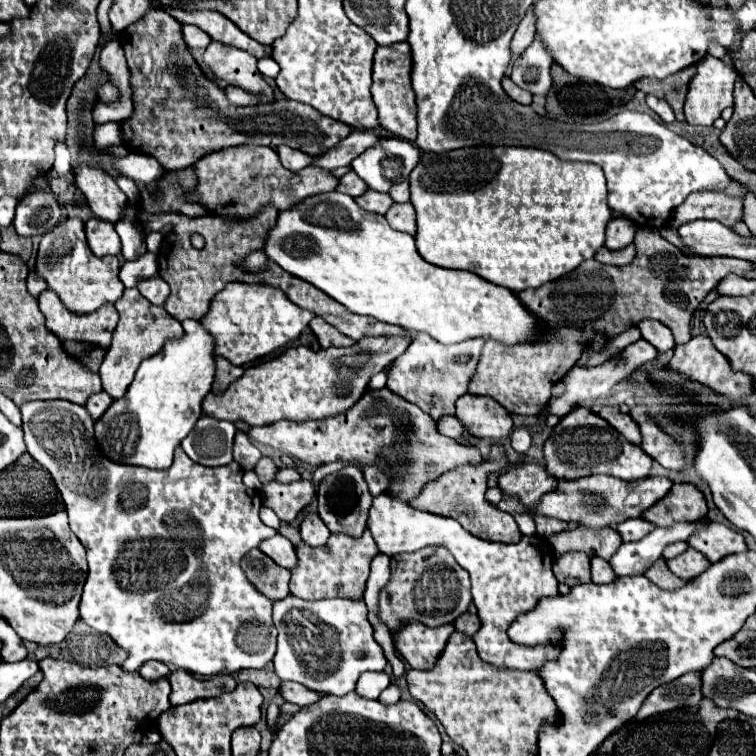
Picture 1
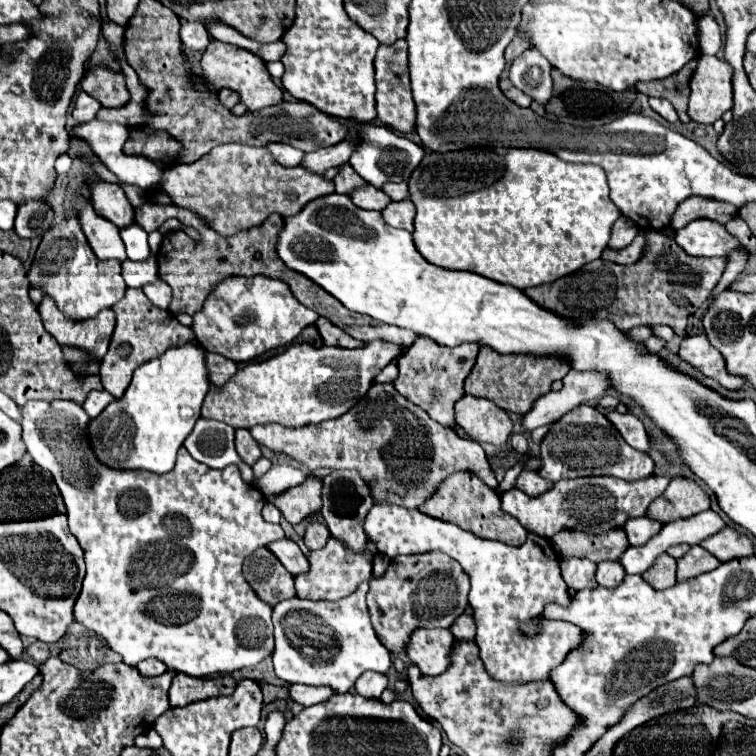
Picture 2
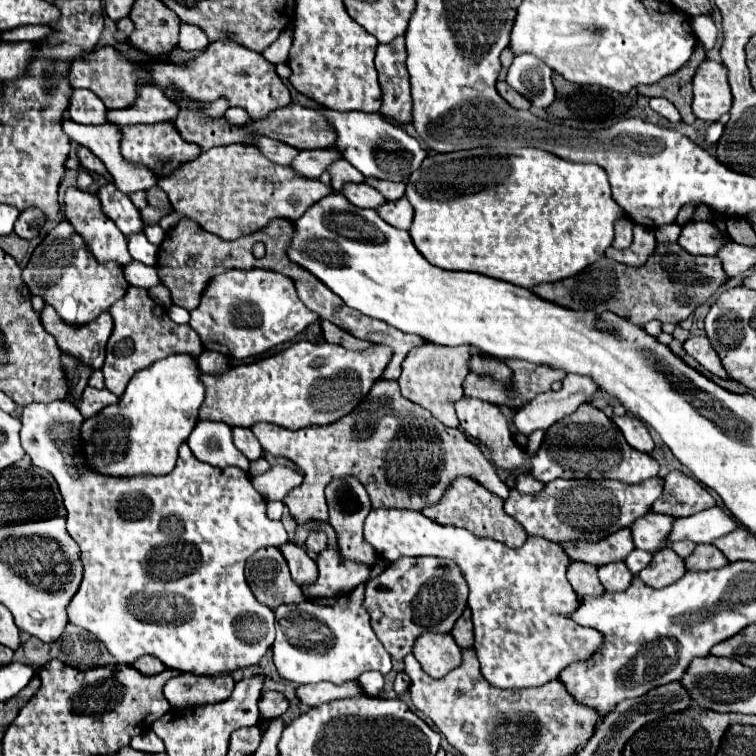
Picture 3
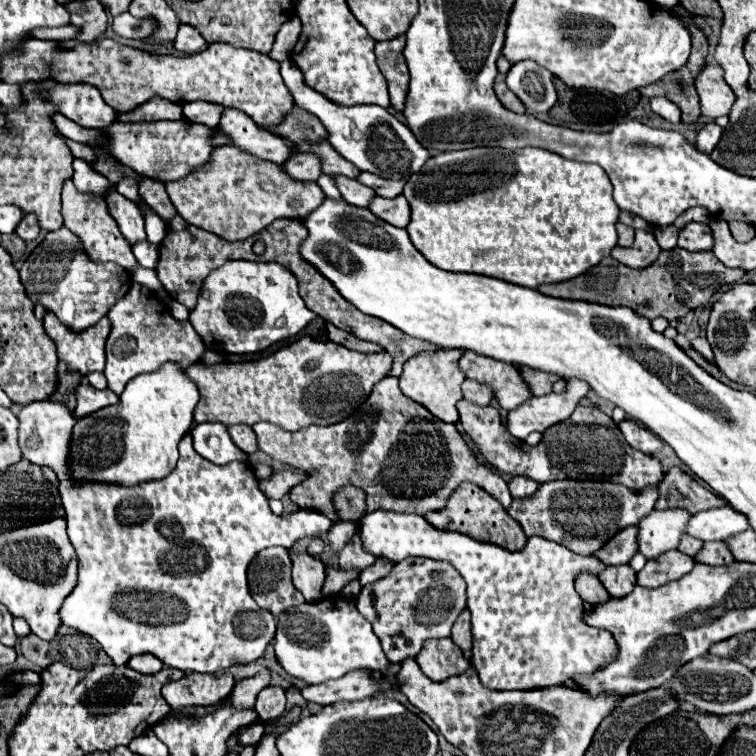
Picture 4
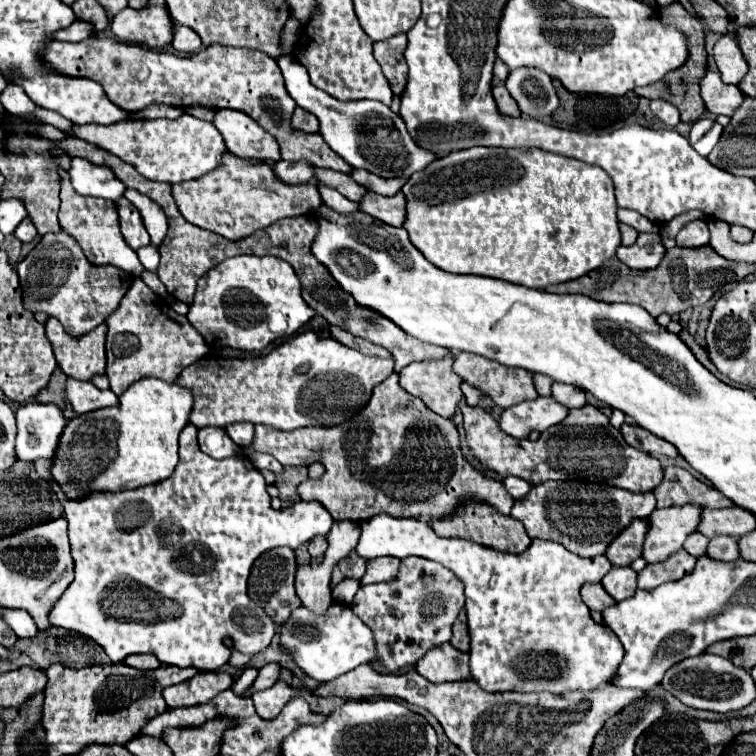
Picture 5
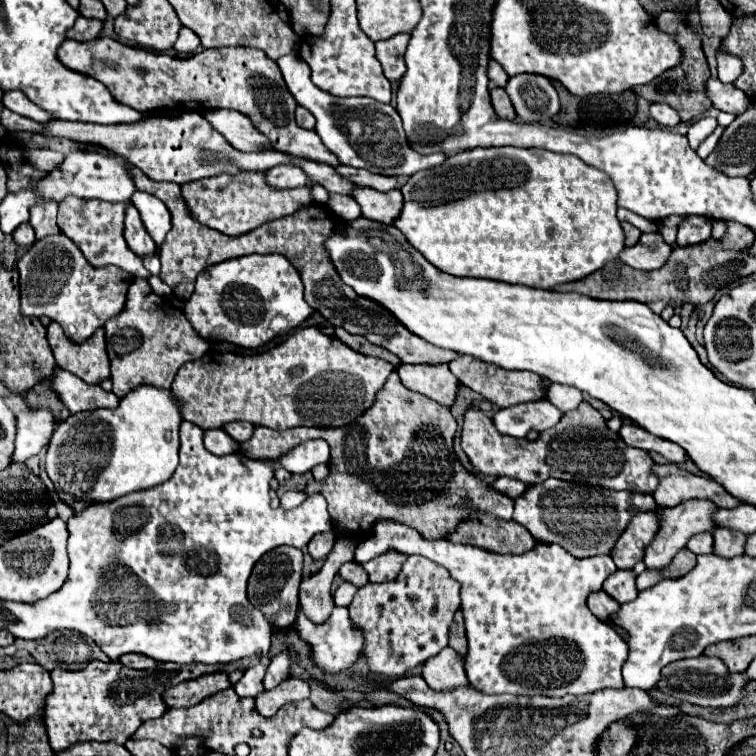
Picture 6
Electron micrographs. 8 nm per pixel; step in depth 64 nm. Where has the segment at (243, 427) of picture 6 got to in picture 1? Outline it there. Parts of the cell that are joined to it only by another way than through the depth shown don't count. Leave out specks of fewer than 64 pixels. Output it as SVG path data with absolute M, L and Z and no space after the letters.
M236 432L234 440L234 460L244 468L244 470L254 470L256 462L262 458L260 450L248 440L244 432Z

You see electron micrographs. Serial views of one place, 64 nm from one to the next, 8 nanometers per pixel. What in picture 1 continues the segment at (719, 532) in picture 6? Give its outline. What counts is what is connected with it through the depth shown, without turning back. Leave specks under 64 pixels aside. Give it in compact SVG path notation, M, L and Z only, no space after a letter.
M688 548L686 552L682 552L680 556L668 560L668 568L684 580L692 580L694 576L698 576L700 572L704 572L708 568L708 560L694 548Z

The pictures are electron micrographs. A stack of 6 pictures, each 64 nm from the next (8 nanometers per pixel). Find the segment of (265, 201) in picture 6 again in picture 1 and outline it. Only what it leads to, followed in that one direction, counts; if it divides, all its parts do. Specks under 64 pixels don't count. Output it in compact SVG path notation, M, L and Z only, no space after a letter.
M232 146L210 152L196 162L196 178L196 194L208 206L208 212L228 218L248 218L268 202L278 210L286 210L312 194L336 190L340 182L330 170L316 168L314 164L294 174L280 164L278 154L268 146Z

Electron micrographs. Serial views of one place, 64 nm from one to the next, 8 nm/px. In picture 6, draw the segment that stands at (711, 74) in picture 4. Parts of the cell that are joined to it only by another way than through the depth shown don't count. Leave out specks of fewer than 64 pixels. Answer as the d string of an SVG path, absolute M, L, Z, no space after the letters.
M710 78L706 82L706 96L710 98L712 106L720 112L728 112L738 116L748 106L748 96L740 92L734 84L724 84L718 78Z

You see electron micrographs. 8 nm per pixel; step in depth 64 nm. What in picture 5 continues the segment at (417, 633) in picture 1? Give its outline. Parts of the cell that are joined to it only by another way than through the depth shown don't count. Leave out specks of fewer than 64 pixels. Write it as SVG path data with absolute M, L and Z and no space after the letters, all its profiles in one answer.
M450 642L440 644L440 648L432 648L432 652L428 652L424 660L420 660L416 670L432 684L470 678L468 654L452 648Z

